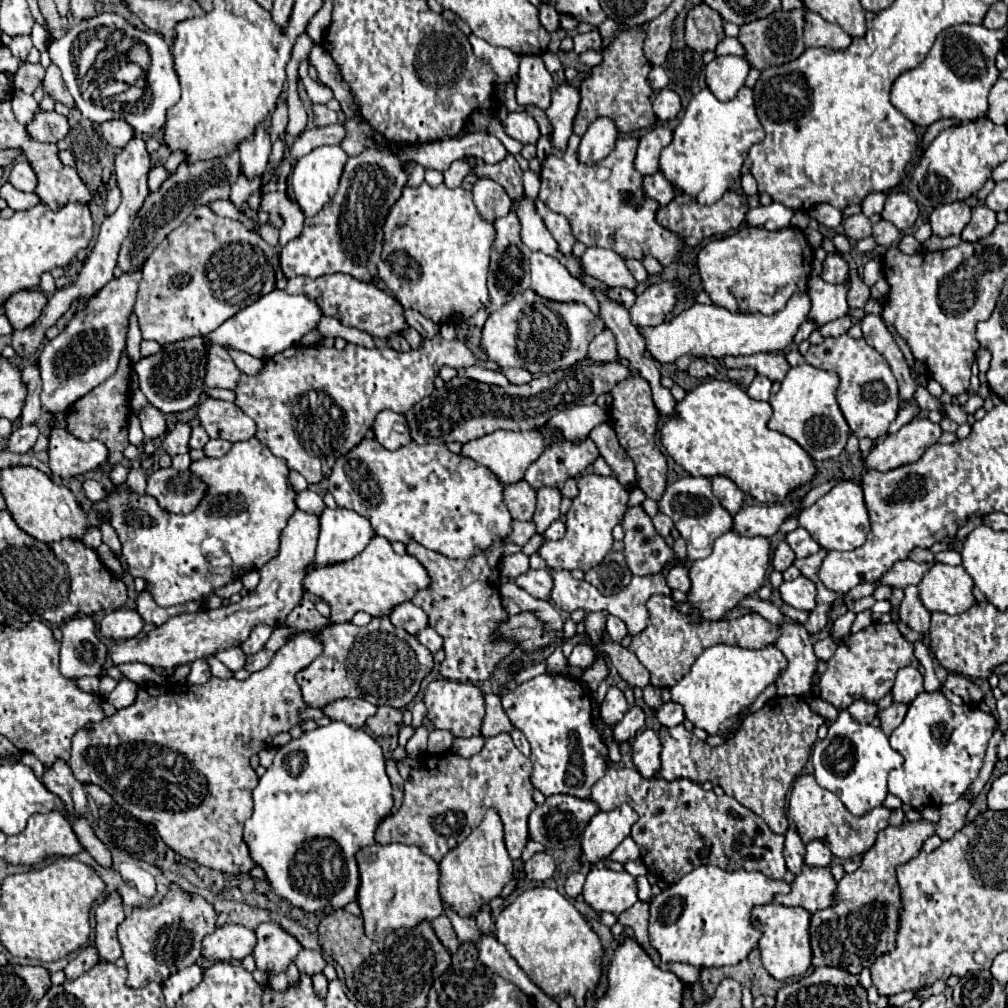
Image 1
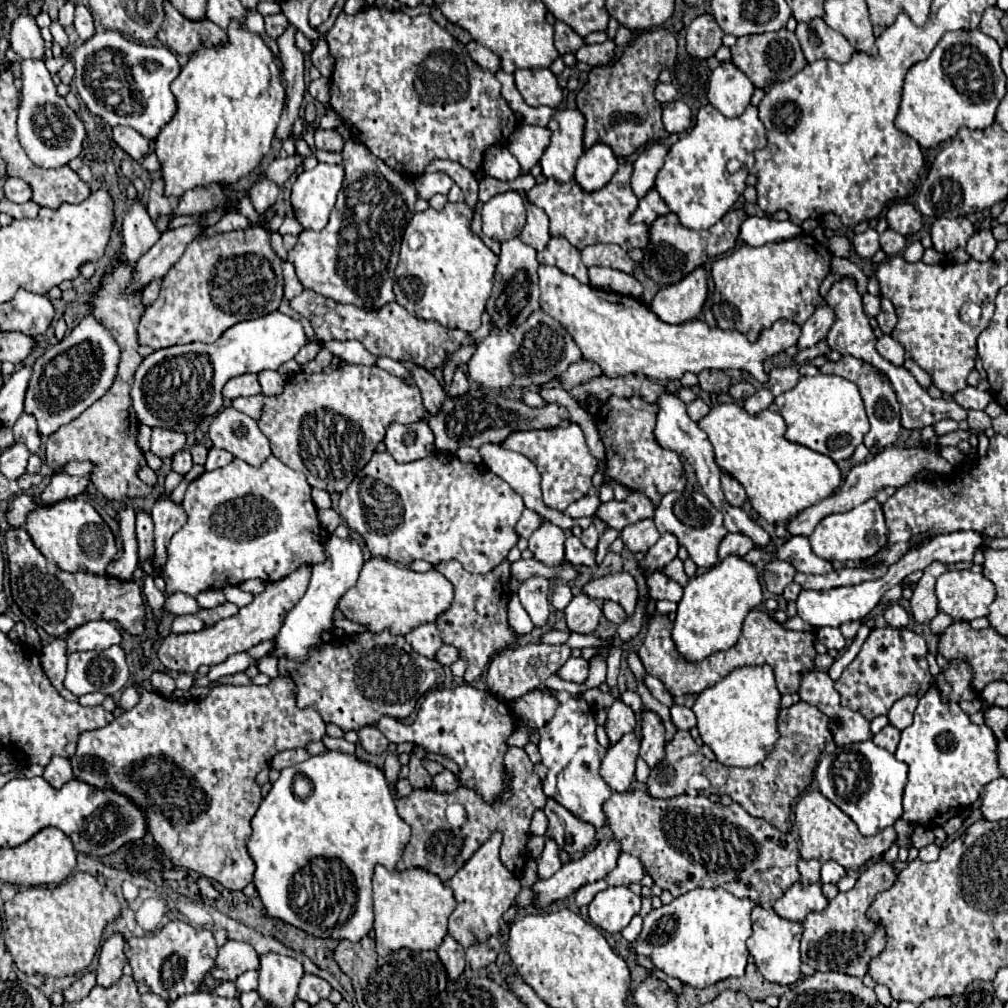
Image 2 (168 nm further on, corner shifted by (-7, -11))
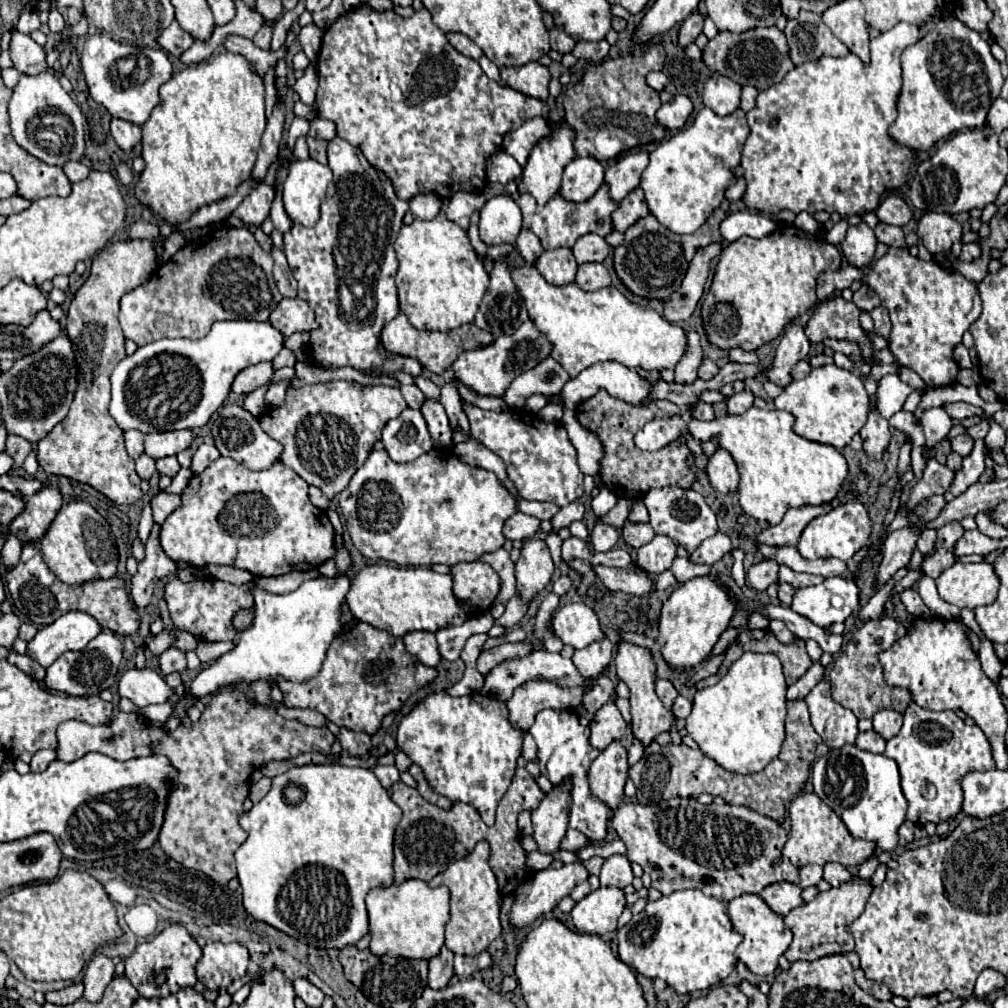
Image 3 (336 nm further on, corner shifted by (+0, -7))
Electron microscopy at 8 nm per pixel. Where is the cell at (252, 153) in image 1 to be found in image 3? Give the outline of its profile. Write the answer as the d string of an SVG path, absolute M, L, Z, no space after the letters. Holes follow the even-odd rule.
M259 183L251 191L251 195L235 209L235 215L239 219L243 219L245 223L261 225L265 221L265 217L269 215L269 209L271 209L273 199L275 199L273 187L267 185L267 183Z

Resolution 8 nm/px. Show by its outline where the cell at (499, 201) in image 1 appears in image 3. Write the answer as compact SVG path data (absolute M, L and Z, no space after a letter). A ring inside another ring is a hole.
M511 195L489 197L479 213L479 235L483 243L515 243L521 231L521 211Z

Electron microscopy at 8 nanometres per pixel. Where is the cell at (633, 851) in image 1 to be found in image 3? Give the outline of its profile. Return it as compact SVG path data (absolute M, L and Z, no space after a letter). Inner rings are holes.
M611 855L605 859L601 867L601 885L613 885L613 887L627 887L633 881L631 863L625 855Z

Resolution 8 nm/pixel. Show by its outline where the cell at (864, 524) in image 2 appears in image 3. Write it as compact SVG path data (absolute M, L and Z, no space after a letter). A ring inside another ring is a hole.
M847 501L839 507L831 509L829 513L815 517L803 531L797 549L805 559L817 559L817 557L837 557L837 559L851 559L863 545L867 545L869 537L873 533L873 523L869 517L867 507L861 501Z

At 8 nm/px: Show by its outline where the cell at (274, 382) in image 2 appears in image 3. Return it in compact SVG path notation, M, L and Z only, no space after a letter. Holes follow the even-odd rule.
M273 381L265 393L267 407L279 407L285 399L285 391L291 385L291 381Z

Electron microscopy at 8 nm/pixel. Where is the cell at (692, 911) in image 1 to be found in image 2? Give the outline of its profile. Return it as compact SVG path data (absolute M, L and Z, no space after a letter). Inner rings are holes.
M722 889L688 891L644 917L644 929L634 941L634 951L648 957L668 977L676 977L694 989L704 989L728 977L742 977L748 961L746 939L754 905L754 901L736 899Z

